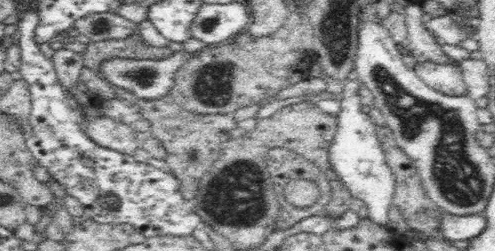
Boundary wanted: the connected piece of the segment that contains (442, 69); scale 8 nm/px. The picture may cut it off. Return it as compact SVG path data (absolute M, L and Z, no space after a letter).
M418 62L413 70L432 89L450 96L467 94L468 88L459 65Z

